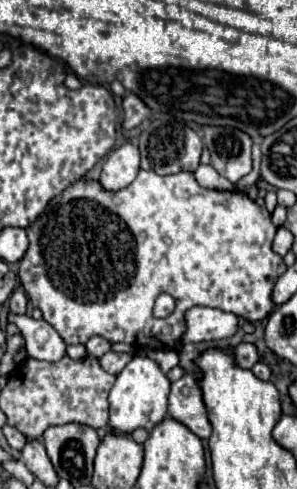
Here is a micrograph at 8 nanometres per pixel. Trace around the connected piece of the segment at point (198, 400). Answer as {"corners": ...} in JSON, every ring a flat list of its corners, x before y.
{"corners":[[182,375,172,383,168,395,168,417,186,425,200,439,208,439,210,423,196,375]]}

